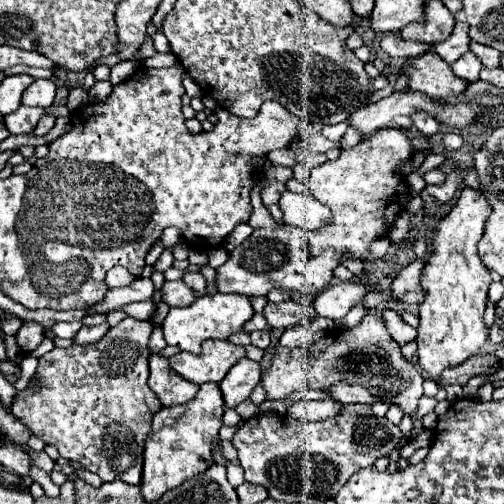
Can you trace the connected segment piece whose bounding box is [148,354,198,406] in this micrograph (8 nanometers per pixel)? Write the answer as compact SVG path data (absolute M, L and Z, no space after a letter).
M158 354L150 356L150 388L156 392L162 406L178 406L186 400L192 400L198 392L198 384L184 380L178 376L170 364L168 358L162 358Z

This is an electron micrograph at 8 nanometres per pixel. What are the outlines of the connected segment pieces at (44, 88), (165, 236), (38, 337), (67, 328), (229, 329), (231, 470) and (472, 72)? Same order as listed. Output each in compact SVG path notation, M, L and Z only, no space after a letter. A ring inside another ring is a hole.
M38 78L34 80L22 94L22 104L24 106L40 106L40 108L46 108L46 106L52 106L54 98L56 98L56 84L52 80L44 80L44 78Z
M168 226L168 228L162 232L162 244L164 244L164 248L174 246L174 244L178 244L178 242L182 242L182 230L176 228L176 226Z
M24 322L20 330L14 334L22 352L32 352L44 340L44 326L38 322Z
M54 322L48 332L58 338L74 338L74 334L80 328L82 328L82 322Z
M214 294L214 296L202 296L192 306L186 308L170 308L166 320L162 322L164 340L168 346L178 346L180 350L198 354L200 344L208 338L226 340L228 336L242 330L244 322L248 322L254 316L254 310L250 306L248 296L232 296L232 294Z
M230 464L228 466L228 482L238 488L242 482L244 482L244 470L238 466L238 464Z
M470 50L452 64L452 70L456 72L456 76L460 76L460 78L464 78L468 82L476 82L478 80L480 68L482 68L480 58L476 58L474 52L470 52Z

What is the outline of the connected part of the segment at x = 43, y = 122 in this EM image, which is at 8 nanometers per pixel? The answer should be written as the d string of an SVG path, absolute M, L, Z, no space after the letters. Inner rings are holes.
M42 116L42 118L40 118L40 124L32 130L32 134L34 134L34 136L44 136L44 134L48 134L52 128L54 128L54 116Z

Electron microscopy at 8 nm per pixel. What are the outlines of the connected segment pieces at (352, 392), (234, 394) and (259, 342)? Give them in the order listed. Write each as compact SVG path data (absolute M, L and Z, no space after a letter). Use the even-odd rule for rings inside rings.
M336 382L332 388L332 400L338 400L342 404L376 404L376 402L384 402L384 398L374 396L372 392L364 390L358 384L352 382Z
M248 358L238 360L220 382L226 406L234 408L236 404L244 402L258 382L260 382L260 362Z
M256 330L250 334L250 338L252 338L252 344L262 350L266 350L270 346L270 332L266 332L266 330Z

